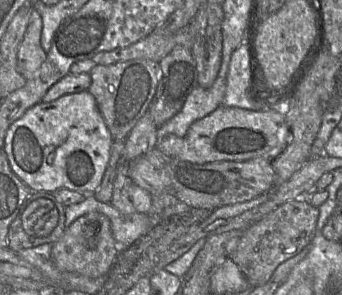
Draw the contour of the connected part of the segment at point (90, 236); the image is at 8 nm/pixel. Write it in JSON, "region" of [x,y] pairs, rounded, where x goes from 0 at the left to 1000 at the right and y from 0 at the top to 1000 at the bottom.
{"region":[[[275,715],[234,732],[190,773],[184,797],[155,824],[149,875],[175,919],[287,942],[319,925],[345,861],[319,739]]]}

